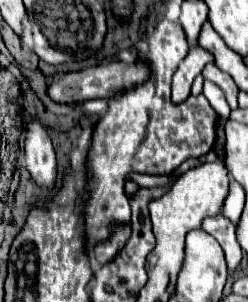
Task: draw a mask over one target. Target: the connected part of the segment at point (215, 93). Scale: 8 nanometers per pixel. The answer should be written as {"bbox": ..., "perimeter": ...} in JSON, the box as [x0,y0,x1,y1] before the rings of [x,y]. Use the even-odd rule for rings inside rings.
{"bbox":[203,80,231,118],"perimeter":[[[205,80],[205,86],[203,86],[203,94],[207,96],[207,100],[211,102],[211,106],[219,112],[219,116],[223,116],[223,118],[229,118],[229,112],[231,112],[231,108],[229,108],[229,104],[227,104],[227,100],[225,100],[225,94],[223,94],[223,90],[215,84],[215,82],[211,82],[211,80]]]}

